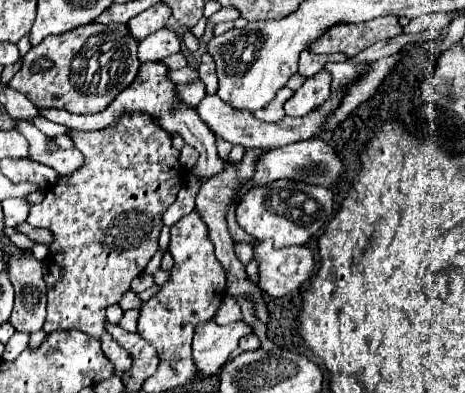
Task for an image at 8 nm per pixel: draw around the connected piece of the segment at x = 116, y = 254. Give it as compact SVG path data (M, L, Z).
M133 111L133 115L121 115L121 119L117 119L117 123L115 123L113 127L103 127L101 131L89 131L89 133L85 133L85 131L73 131L73 129L69 129L67 135L69 135L71 141L75 143L75 149L81 151L81 155L83 155L85 161L83 161L81 169L77 169L75 173L59 175L57 181L53 183L53 187L45 193L45 199L43 199L41 203L33 205L33 207L29 209L29 217L27 217L27 223L29 223L29 225L33 225L33 227L43 227L43 229L51 231L53 241L51 241L51 243L45 243L45 245L47 245L47 251L49 251L47 261L51 261L51 263L55 263L55 265L61 267L61 279L59 279L53 287L47 289L47 319L45 319L43 331L45 331L45 333L51 333L51 331L57 331L57 329L79 329L79 331L83 331L83 333L87 333L87 335L91 335L91 337L97 337L97 339L103 343L103 353L105 353L105 357L115 365L115 369L127 371L127 369L131 367L131 355L129 355L121 345L117 345L117 343L111 339L111 335L103 329L103 325L105 325L105 307L111 305L111 303L119 303L119 297L121 297L125 291L129 291L129 283L131 283L137 275L141 275L141 273L145 271L145 267L147 267L147 263L151 261L153 253L159 249L157 239L159 239L159 231L161 231L161 227L163 227L161 215L163 215L163 211L175 201L175 197L177 197L177 193L179 193L179 189L181 189L179 183L181 183L181 175L185 173L185 169L183 169L181 163L179 163L179 151L173 147L171 135L169 135L165 129L157 127L157 125L153 123L151 115L141 115L141 111Z

